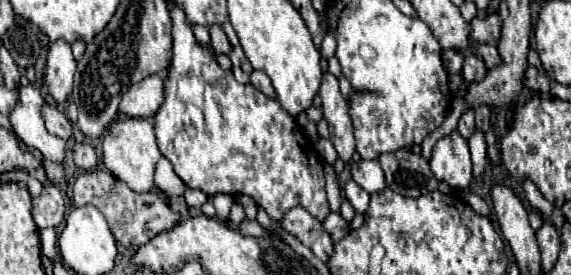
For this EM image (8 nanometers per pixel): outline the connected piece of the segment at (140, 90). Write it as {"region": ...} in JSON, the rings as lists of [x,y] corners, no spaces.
{"region":[[[149,75],[133,85],[121,99],[121,113],[127,117],[153,117],[165,99],[165,77]]]}

